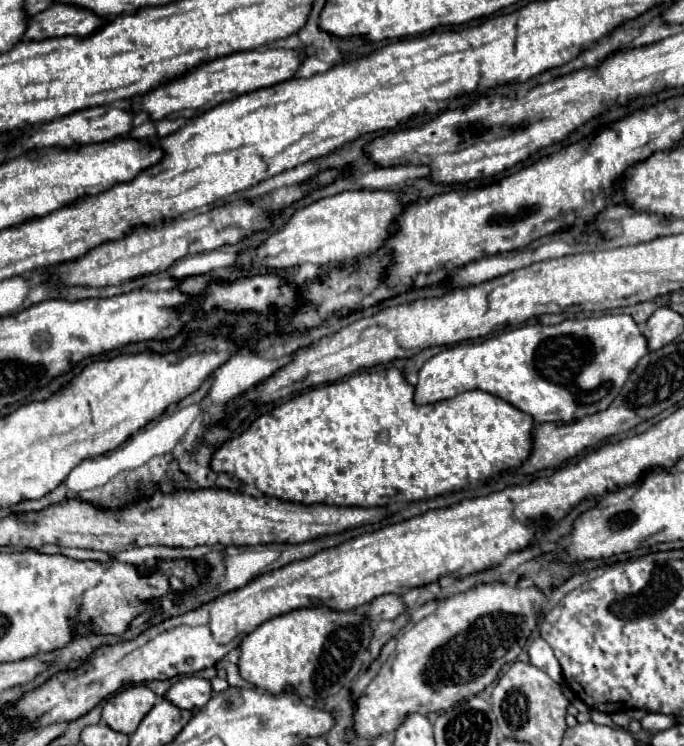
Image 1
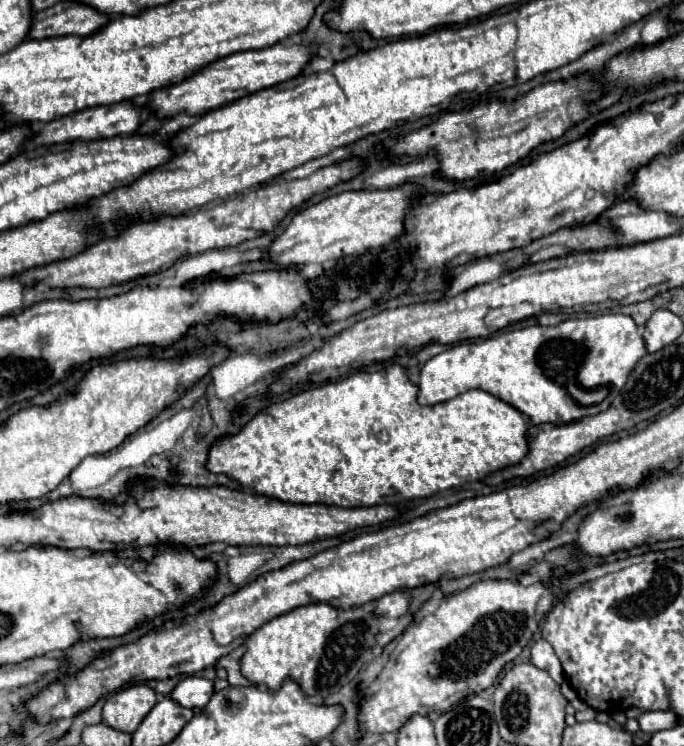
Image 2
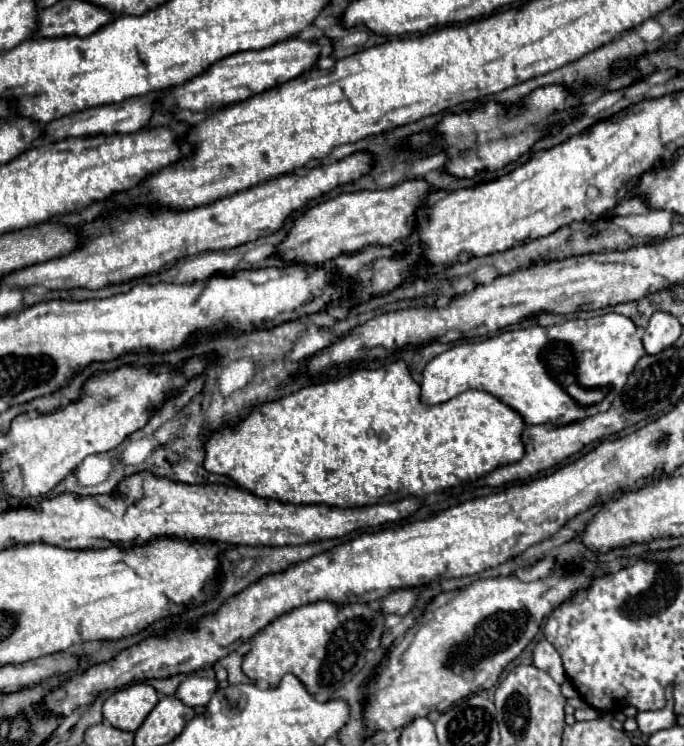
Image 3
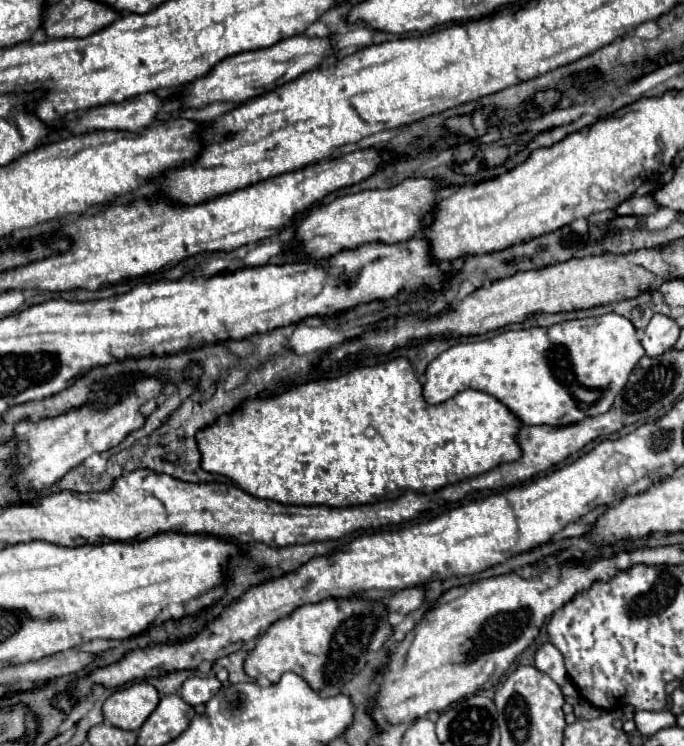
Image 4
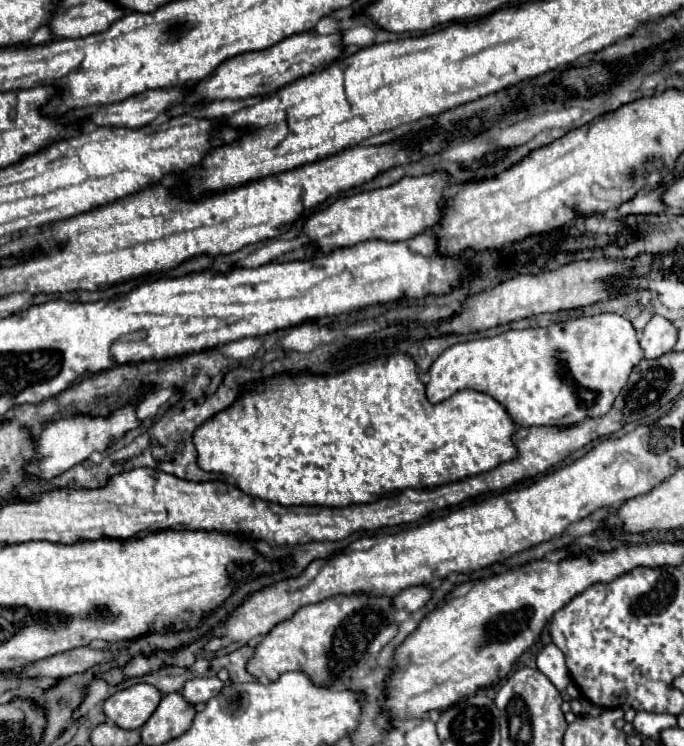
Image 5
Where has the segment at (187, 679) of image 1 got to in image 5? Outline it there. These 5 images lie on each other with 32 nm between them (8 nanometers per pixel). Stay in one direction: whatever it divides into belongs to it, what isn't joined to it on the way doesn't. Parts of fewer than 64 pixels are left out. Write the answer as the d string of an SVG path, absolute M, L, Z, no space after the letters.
M212 676L212 678L192 678L184 684L182 696L188 700L188 704L198 704L198 702L208 702L212 696L216 696L222 690L222 682Z

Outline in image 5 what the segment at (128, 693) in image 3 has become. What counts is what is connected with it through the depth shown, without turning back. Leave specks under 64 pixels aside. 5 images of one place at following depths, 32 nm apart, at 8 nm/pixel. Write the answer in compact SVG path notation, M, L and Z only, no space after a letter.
M140 682L112 694L104 702L104 714L120 728L138 730L152 716L160 698L160 692L152 684Z

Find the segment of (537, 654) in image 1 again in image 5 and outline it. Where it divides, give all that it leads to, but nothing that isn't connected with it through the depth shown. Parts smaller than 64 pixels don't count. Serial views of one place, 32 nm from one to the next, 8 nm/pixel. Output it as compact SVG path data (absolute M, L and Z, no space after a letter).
M546 644L538 656L536 656L536 666L542 674L546 674L554 686L562 692L562 696L566 698L566 684L570 682L570 676L568 676L568 668L564 664L564 654L554 646L554 644Z

